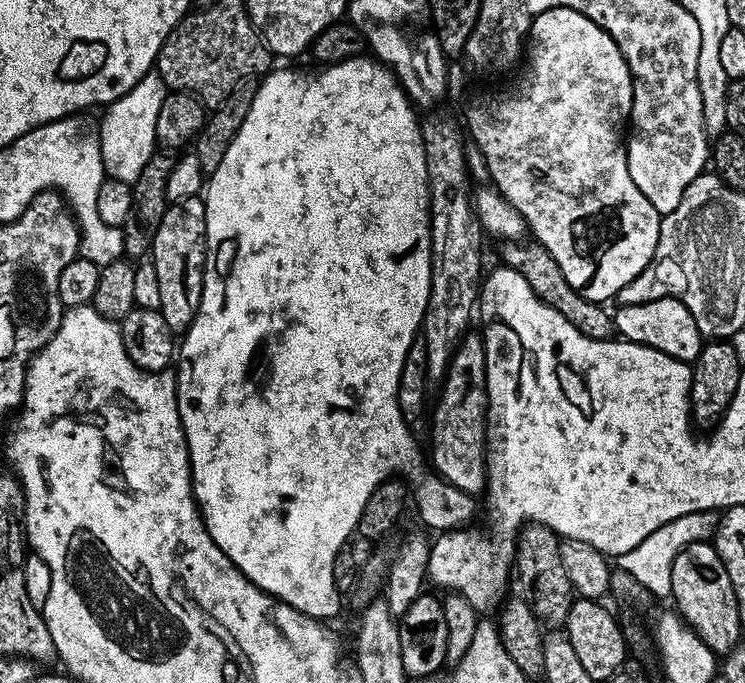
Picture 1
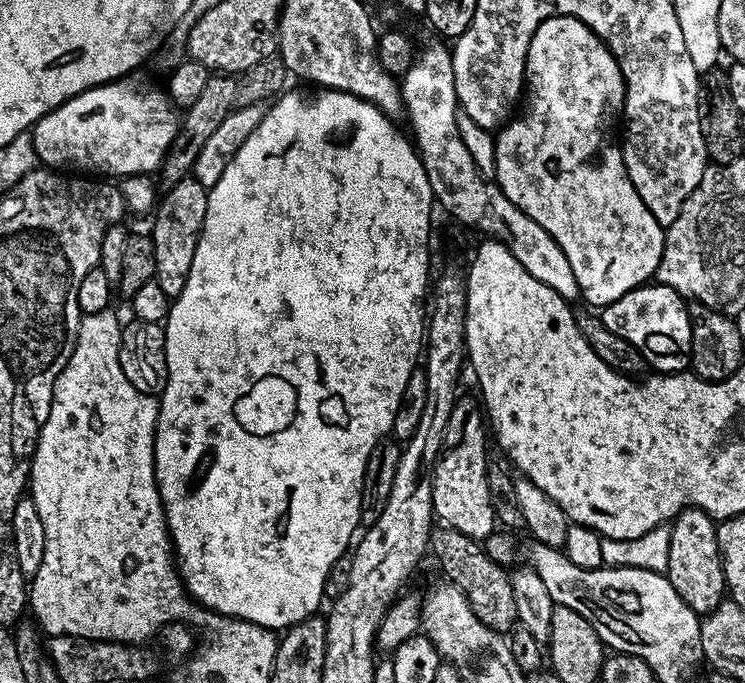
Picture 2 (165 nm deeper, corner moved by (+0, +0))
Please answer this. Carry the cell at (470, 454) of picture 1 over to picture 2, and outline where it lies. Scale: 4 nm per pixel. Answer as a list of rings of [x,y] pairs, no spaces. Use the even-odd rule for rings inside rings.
[[[460,398],[457,399],[454,410],[450,410],[450,422],[444,435],[444,450],[432,472],[432,510],[437,521],[480,542],[493,535],[495,528],[492,527],[497,527],[498,521],[494,506],[490,506],[490,490],[486,490],[490,436],[486,431],[485,413],[477,401],[476,404],[472,400]]]

